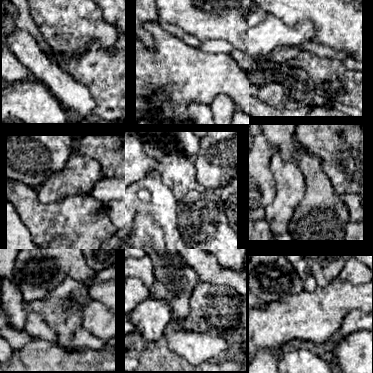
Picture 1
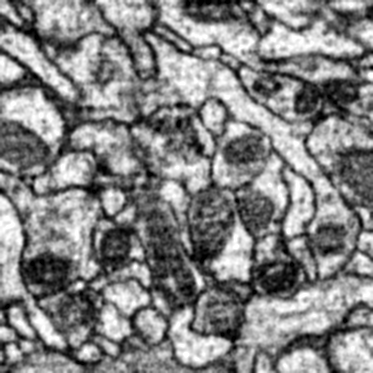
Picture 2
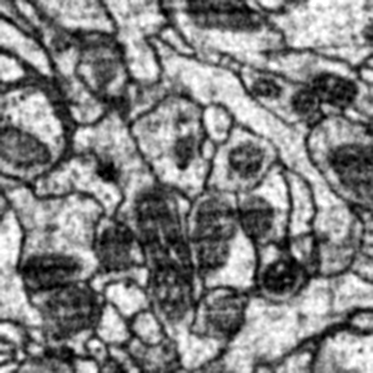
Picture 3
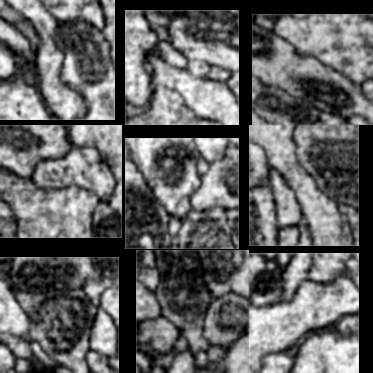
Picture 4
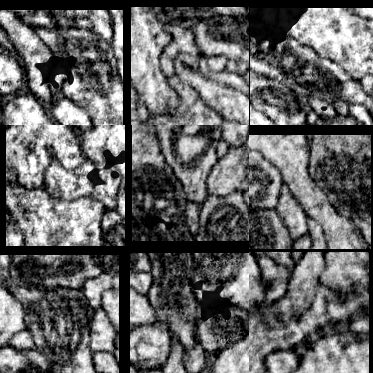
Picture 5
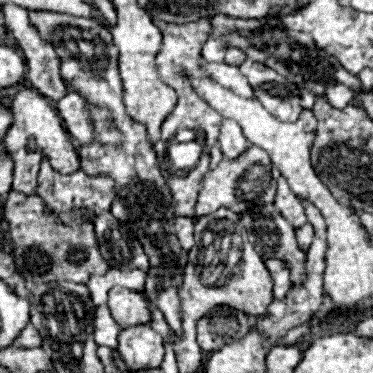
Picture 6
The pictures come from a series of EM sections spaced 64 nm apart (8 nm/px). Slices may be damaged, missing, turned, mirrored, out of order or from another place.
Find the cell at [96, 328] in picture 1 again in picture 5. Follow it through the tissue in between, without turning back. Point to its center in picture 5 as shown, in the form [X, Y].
[102, 330]

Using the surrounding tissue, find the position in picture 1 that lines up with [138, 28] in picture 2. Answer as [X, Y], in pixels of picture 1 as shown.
[149, 27]

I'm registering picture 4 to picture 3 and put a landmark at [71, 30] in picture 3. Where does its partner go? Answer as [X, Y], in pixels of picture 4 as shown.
[61, 25]

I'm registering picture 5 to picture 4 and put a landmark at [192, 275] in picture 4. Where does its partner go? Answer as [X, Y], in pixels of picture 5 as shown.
[186, 278]

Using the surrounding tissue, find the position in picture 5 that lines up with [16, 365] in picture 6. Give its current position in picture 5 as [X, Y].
[10, 371]

